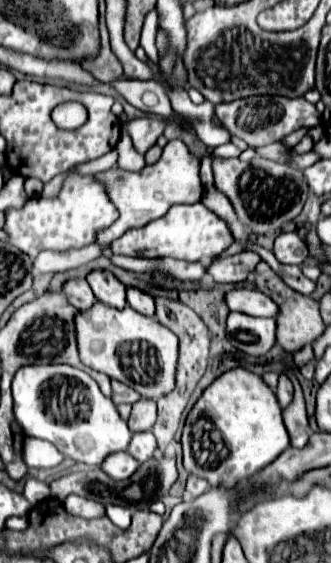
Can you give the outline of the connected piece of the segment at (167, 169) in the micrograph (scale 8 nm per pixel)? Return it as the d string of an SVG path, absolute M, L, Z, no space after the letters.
M170 140L162 148L162 156L158 158L158 162L144 166L140 172L110 168L110 170L94 174L98 182L102 182L102 186L106 188L106 194L116 206L116 210L120 212L114 224L110 224L104 230L98 230L96 242L110 244L114 238L120 238L128 228L138 228L138 226L144 226L146 222L152 222L154 218L160 218L174 204L198 202L204 192L200 176L198 176L198 168L200 168L200 160L192 156L188 146L182 140Z

